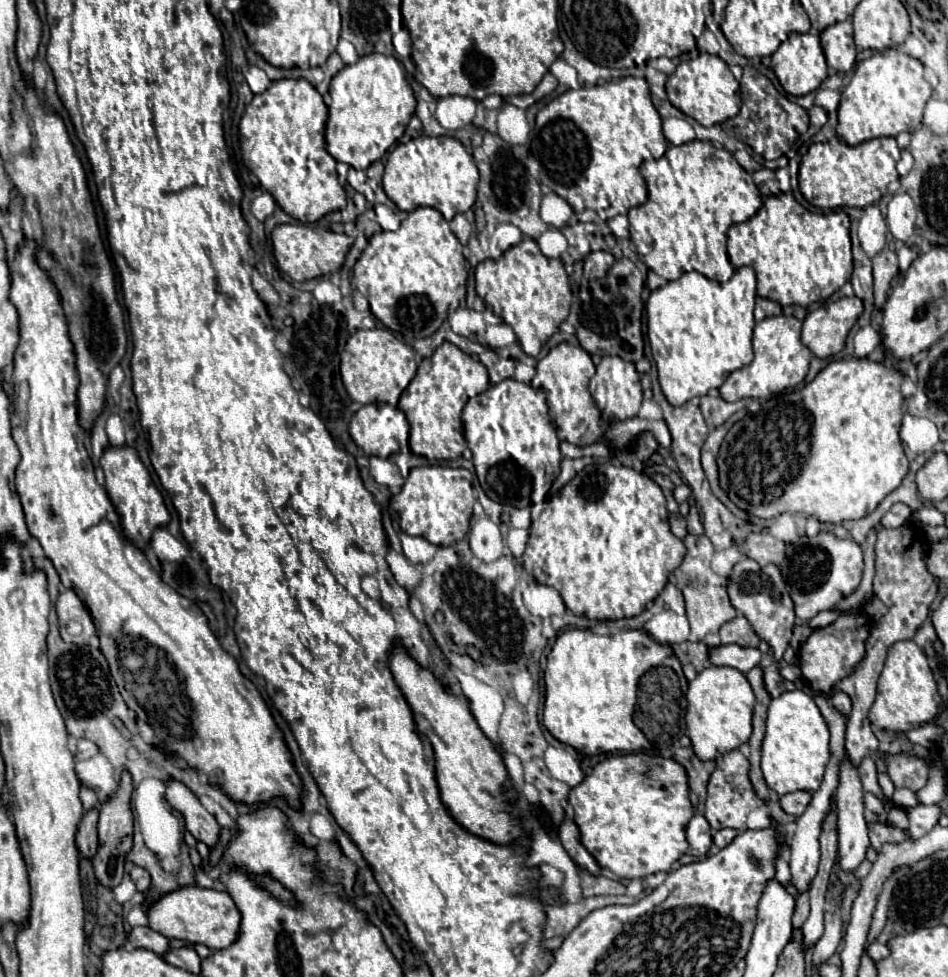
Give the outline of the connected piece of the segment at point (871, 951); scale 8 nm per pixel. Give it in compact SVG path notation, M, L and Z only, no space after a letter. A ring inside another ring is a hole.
M874 941L874 943L868 947L867 954L869 957L872 957L874 961L880 961L880 959L884 959L884 957L888 957L888 955L890 955L890 949L888 949L886 945L882 945L882 943Z

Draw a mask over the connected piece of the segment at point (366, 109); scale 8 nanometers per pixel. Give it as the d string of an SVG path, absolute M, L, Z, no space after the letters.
M382 53L364 55L354 65L342 67L332 77L330 97L330 117L326 125L328 153L354 169L366 169L378 161L402 137L416 109L416 99L404 77L402 63Z

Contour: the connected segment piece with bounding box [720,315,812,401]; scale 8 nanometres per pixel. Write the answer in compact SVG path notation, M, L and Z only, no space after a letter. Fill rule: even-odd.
M766 317L754 327L754 359L750 365L734 371L728 375L724 385L720 387L720 397L724 401L738 401L738 399L760 399L768 397L774 393L784 391L786 387L794 387L804 381L808 373L808 363L810 363L810 349L800 341L800 331L802 331L802 321L796 317Z

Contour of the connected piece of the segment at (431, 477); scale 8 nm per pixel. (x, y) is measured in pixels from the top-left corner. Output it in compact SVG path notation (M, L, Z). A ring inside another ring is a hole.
M438 464L414 467L402 491L392 497L388 509L408 535L420 535L434 545L446 547L464 539L468 533L472 505L476 501L472 481L472 473L465 468Z

